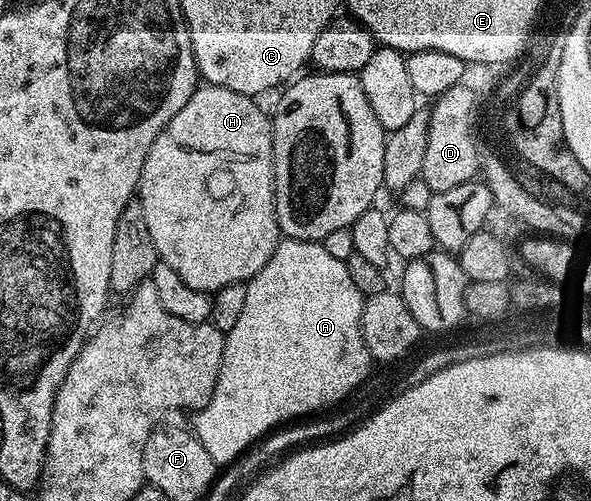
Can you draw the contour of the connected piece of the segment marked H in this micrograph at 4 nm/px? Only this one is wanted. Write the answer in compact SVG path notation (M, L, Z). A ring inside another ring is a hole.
M201 85L190 96L190 100L186 100L186 104L182 104L178 116L174 116L174 120L170 120L170 124L166 124L166 128L162 128L158 140L154 140L154 144L142 164L138 200L142 204L142 212L146 216L146 228L150 228L150 240L154 244L159 261L170 264L170 268L174 268L174 272L178 272L178 276L182 276L182 280L186 280L186 284L195 290L215 292L235 282L248 283L254 275L262 272L266 260L270 260L270 256L274 256L274 248L282 240L274 204L272 124L269 115L263 114L252 102L255 101L249 95L230 92L230 88Z

